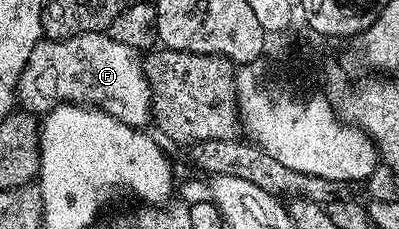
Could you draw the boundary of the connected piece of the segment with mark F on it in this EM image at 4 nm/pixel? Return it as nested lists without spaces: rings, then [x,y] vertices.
[[[87,32],[65,40],[41,38],[30,53],[30,62],[22,70],[16,84],[16,95],[19,103],[33,114],[47,114],[59,104],[74,103],[101,108],[106,114],[137,130],[143,129],[143,124],[152,120],[152,91],[144,73],[141,53],[130,46],[122,46],[122,42],[114,42],[114,38],[103,32]]]

